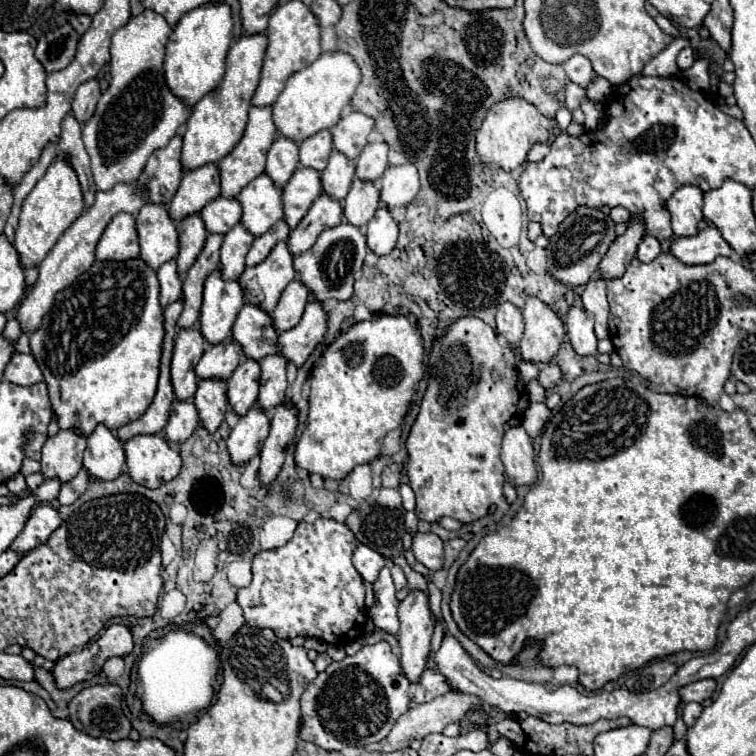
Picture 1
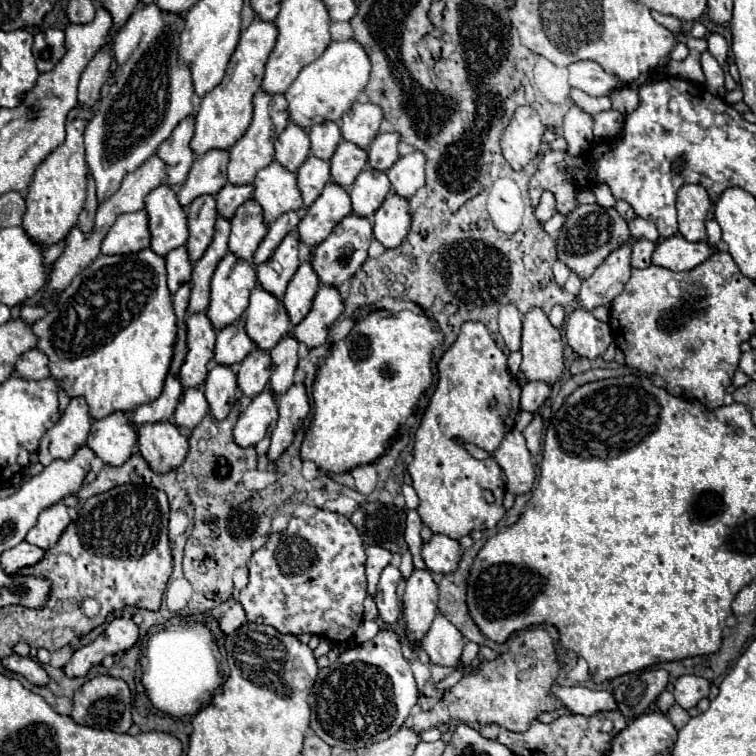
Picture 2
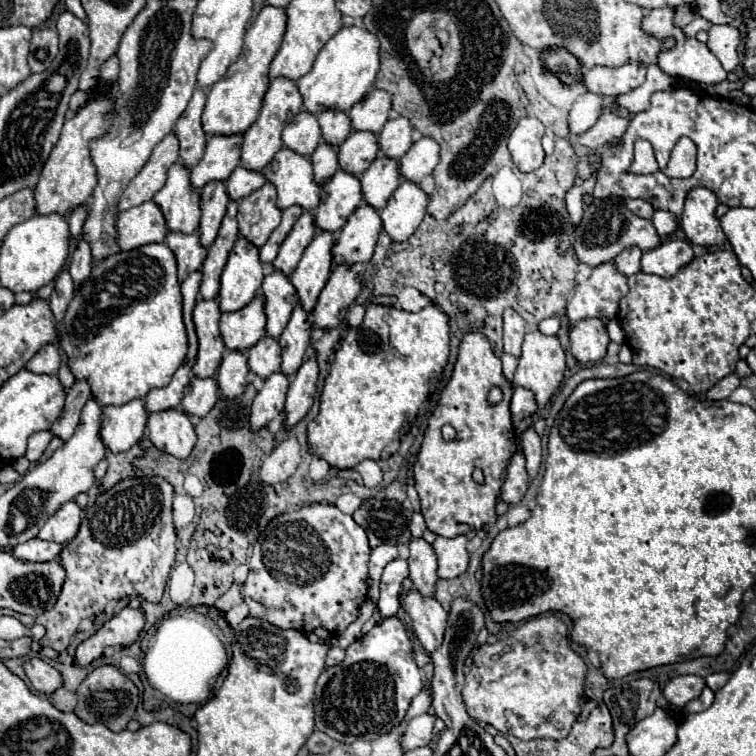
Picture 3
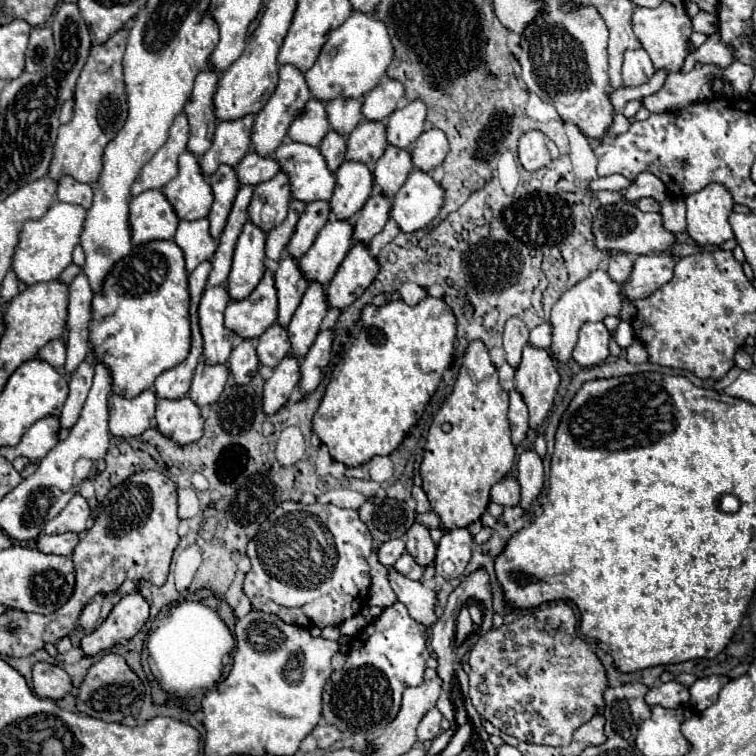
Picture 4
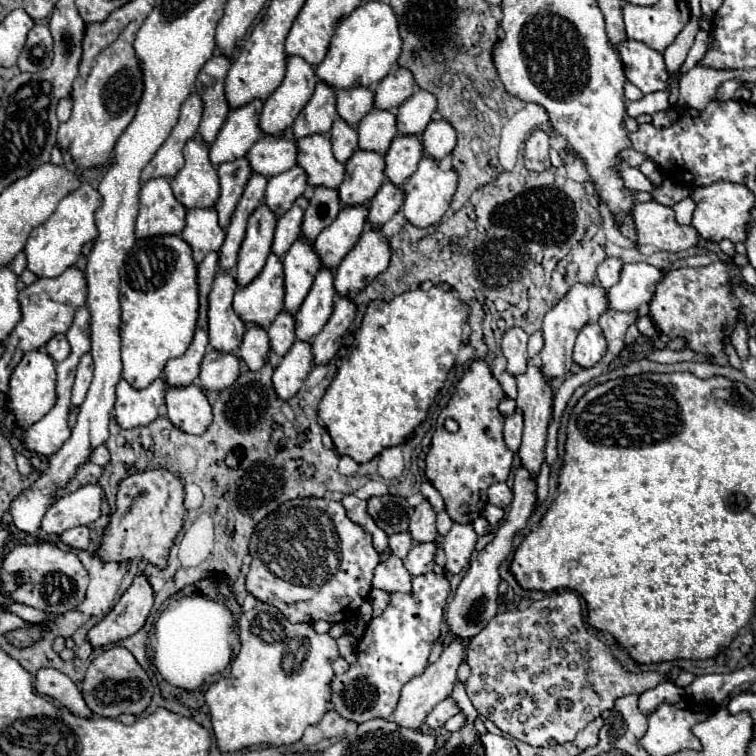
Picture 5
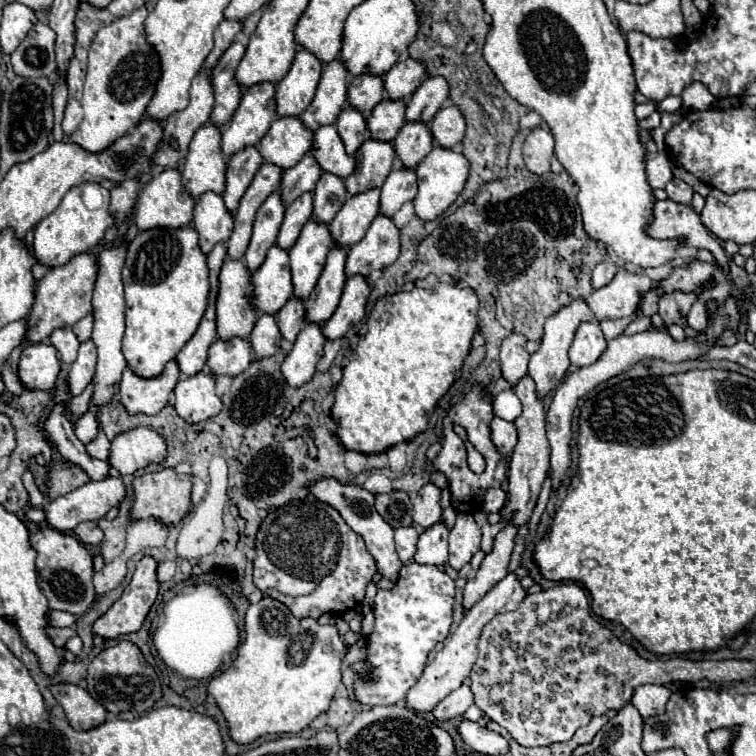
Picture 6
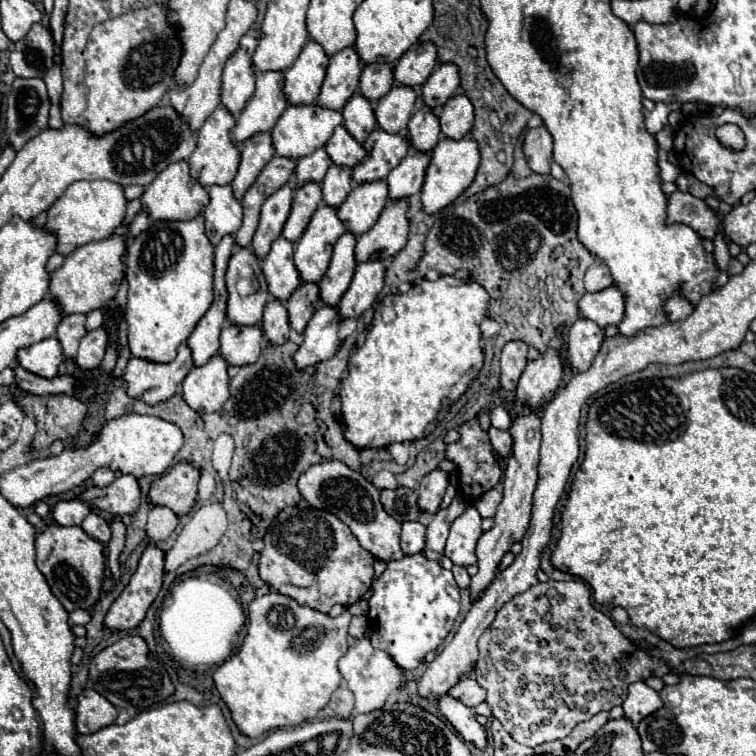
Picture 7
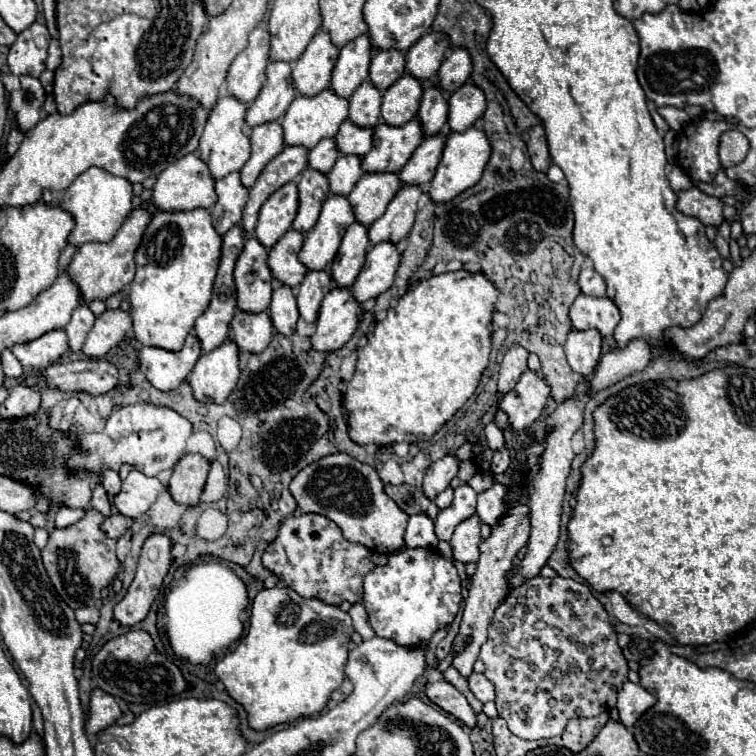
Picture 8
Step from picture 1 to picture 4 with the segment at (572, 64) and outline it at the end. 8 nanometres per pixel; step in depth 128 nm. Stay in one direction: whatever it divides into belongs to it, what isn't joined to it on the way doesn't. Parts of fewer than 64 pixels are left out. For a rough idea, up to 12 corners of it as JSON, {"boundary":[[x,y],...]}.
{"boundary":[[644,48],[624,52],[624,86],[642,86],[656,68]]}

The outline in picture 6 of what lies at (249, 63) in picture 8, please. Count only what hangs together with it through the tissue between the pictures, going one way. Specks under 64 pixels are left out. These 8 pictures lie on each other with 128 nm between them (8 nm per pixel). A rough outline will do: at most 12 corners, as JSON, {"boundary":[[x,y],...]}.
{"boundary":[[234,42],[212,70],[216,104],[210,120],[234,116],[242,88],[236,68],[246,48]]}

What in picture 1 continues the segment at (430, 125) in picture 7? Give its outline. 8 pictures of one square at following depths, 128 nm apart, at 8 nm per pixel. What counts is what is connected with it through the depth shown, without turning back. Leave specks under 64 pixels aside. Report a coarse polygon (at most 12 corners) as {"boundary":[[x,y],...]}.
{"boundary":[[354,178],[342,202],[350,224],[370,222],[380,202],[376,184]]}

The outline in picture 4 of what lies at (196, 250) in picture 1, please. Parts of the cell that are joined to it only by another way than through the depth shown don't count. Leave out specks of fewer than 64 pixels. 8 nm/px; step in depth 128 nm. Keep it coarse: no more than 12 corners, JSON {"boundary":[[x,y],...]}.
{"boundary":[[224,164],[208,178],[214,202],[210,234],[220,238],[240,182]]}

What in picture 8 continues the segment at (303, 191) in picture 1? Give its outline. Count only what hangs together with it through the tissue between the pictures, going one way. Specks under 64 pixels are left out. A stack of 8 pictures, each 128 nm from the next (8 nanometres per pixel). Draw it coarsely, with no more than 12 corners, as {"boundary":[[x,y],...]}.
{"boundary":[[364,80],[350,96],[356,126],[380,122],[382,92]]}

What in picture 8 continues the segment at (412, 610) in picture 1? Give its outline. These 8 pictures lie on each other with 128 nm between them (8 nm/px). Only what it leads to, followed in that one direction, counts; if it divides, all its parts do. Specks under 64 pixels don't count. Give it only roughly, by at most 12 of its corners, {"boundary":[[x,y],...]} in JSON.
{"boundary":[[446,454],[424,476],[424,494],[434,500],[450,486],[460,460]]}

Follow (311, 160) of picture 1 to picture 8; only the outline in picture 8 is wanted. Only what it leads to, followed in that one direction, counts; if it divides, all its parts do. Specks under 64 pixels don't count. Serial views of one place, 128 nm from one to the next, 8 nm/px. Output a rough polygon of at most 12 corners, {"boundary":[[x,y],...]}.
{"boundary":[[378,50],[370,80],[386,90],[406,74],[406,54]]}

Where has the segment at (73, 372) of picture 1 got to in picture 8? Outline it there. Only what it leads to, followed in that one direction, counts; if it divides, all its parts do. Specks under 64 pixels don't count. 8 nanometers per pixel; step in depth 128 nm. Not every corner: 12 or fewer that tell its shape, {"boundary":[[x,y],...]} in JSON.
{"boundary":[[156,212],[130,284],[134,338],[172,352],[208,308],[222,236]]}

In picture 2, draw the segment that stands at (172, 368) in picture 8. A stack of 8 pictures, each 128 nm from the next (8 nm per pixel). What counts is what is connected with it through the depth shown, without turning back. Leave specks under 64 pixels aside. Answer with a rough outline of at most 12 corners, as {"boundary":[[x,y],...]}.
{"boundary":[[126,412],[94,420],[88,446],[110,466],[136,448]]}

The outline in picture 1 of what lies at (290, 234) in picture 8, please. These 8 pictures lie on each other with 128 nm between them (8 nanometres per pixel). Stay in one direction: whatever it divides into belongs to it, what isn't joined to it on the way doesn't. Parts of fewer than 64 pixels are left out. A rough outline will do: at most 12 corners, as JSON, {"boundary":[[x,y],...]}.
{"boundary":[[234,338],[208,344],[198,378],[230,378],[242,360]]}

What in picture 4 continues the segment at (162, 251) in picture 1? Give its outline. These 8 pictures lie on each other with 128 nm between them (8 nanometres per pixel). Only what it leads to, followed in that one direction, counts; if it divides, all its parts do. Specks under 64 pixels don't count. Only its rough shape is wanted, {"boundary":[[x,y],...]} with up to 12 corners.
{"boundary":[[192,152],[164,194],[180,220],[204,218],[212,188]]}

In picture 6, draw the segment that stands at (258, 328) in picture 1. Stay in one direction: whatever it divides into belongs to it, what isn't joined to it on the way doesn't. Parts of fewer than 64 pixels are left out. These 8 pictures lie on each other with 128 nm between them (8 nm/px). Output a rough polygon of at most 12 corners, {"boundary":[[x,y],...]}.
{"boundary":[[310,218],[290,248],[294,296],[314,290],[334,240]]}

